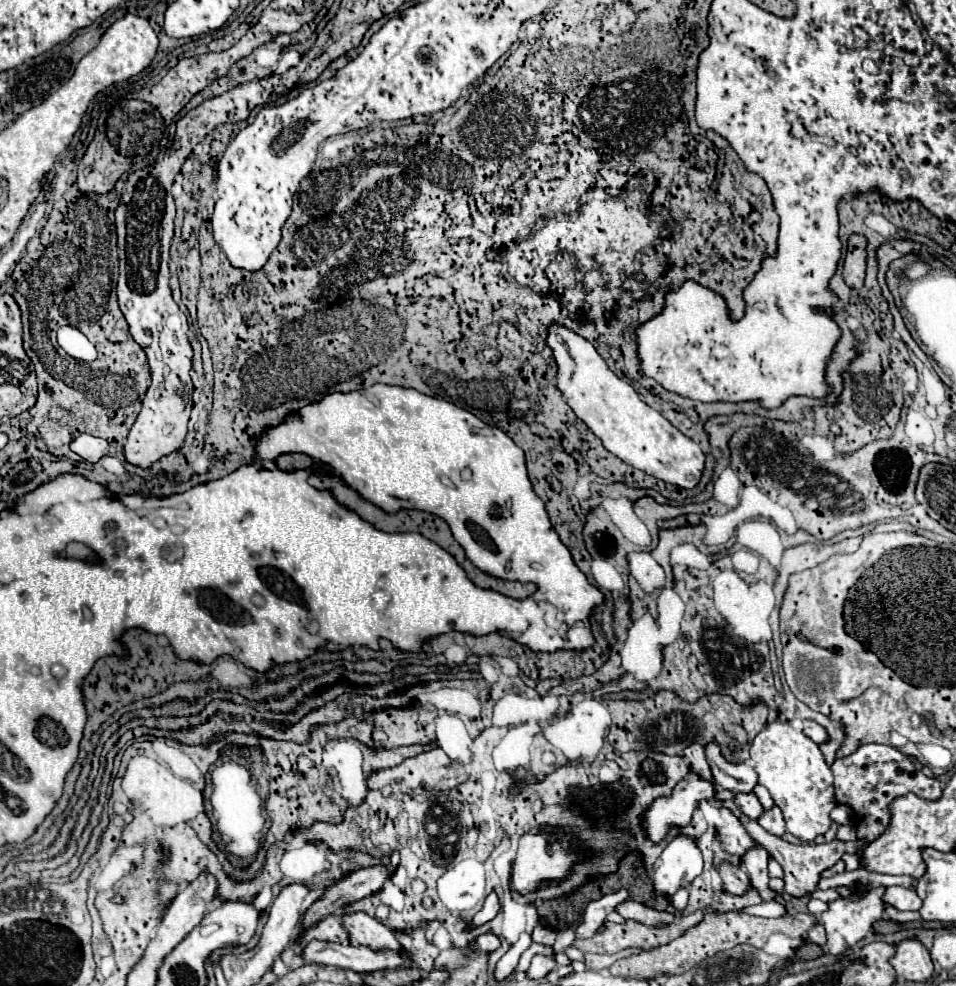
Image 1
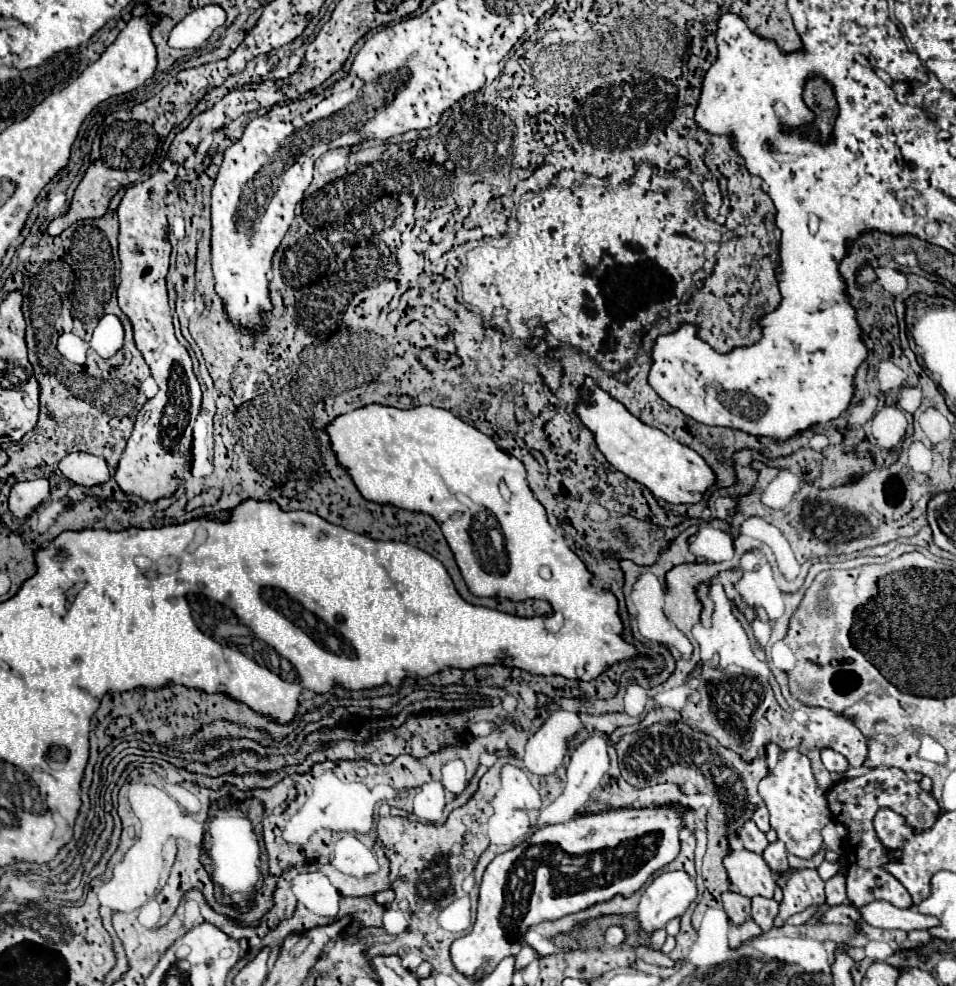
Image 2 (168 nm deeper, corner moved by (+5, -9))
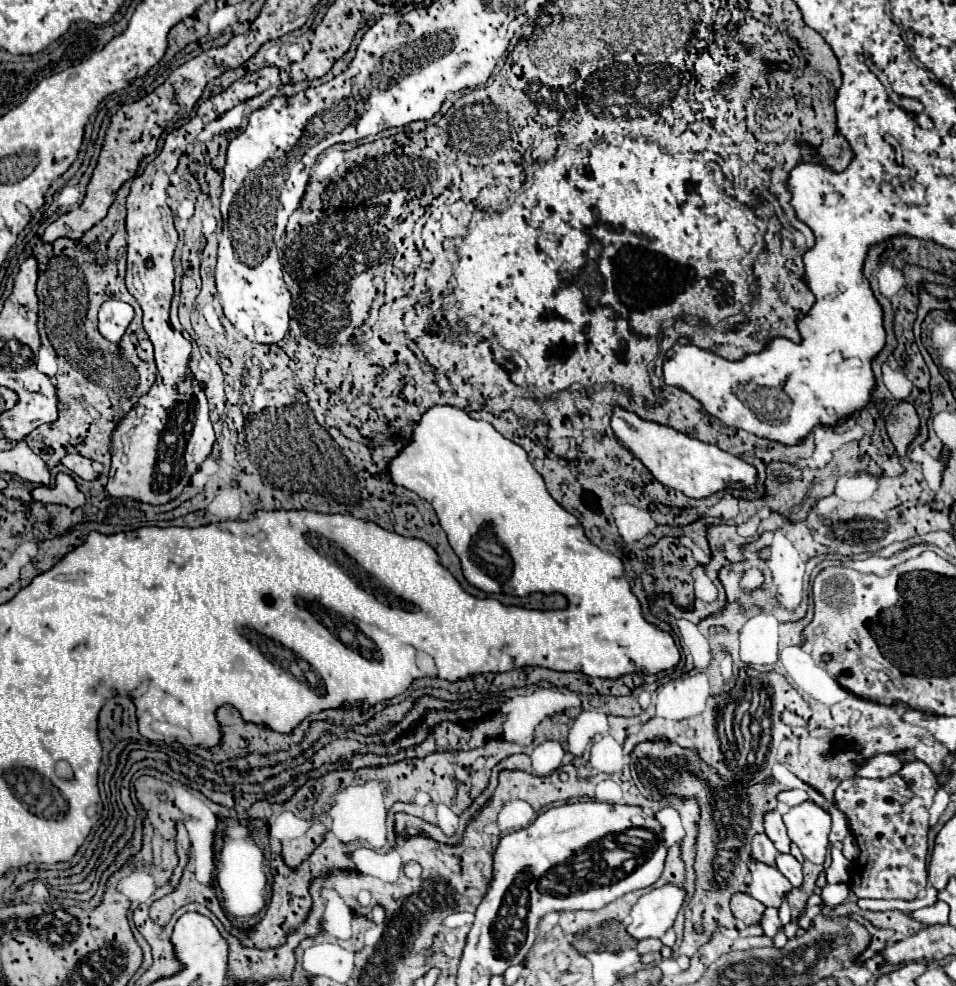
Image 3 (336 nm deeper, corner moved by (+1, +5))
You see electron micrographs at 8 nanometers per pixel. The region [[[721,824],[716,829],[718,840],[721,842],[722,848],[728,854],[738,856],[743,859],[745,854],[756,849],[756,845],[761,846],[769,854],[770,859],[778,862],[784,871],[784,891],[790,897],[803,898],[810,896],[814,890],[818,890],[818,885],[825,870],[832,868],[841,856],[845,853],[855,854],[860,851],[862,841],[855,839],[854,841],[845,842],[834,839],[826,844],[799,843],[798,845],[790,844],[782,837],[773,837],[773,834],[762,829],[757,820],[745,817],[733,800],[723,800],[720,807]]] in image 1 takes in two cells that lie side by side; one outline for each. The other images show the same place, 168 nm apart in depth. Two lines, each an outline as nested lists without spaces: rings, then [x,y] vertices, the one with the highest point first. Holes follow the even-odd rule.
[[[723,800],[721,807],[731,810],[733,815],[741,821],[741,825],[745,828],[746,834],[749,834],[749,837],[752,838],[754,843],[766,850],[770,859],[778,862],[778,865],[780,865],[781,869],[784,871],[784,878],[782,878],[784,880],[784,891],[787,895],[790,895],[790,897],[803,898],[803,896],[810,896],[814,890],[818,890],[822,873],[824,873],[825,870],[832,868],[843,854],[858,853],[862,847],[862,841],[858,841],[858,839],[852,842],[834,839],[832,842],[826,844],[817,844],[816,842],[799,843],[798,845],[790,844],[782,837],[773,837],[773,834],[769,834],[769,832],[762,829],[762,826],[757,820],[745,817],[745,814],[739,811],[739,808],[737,808],[733,800]]]
[[[720,807],[721,824],[716,829],[718,840],[728,854],[743,859],[745,854],[756,849],[756,843],[746,834],[741,821],[728,808]]]

